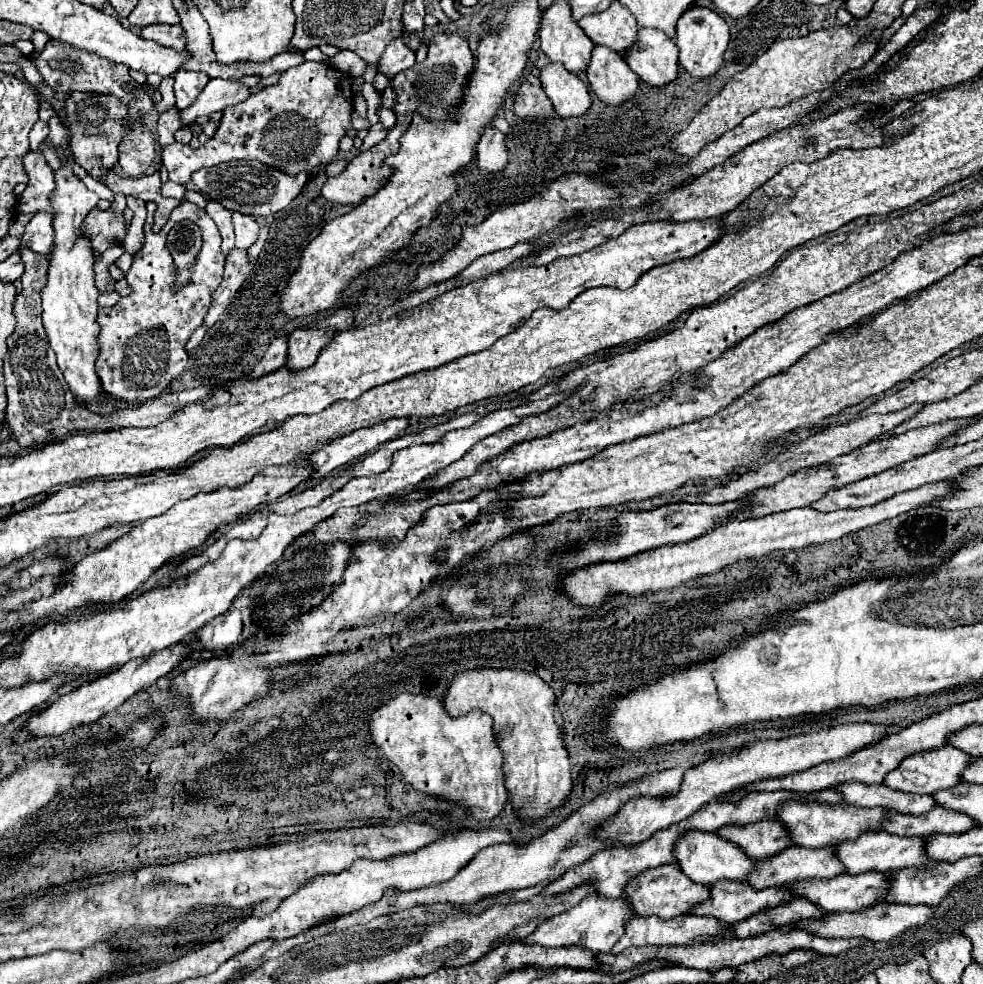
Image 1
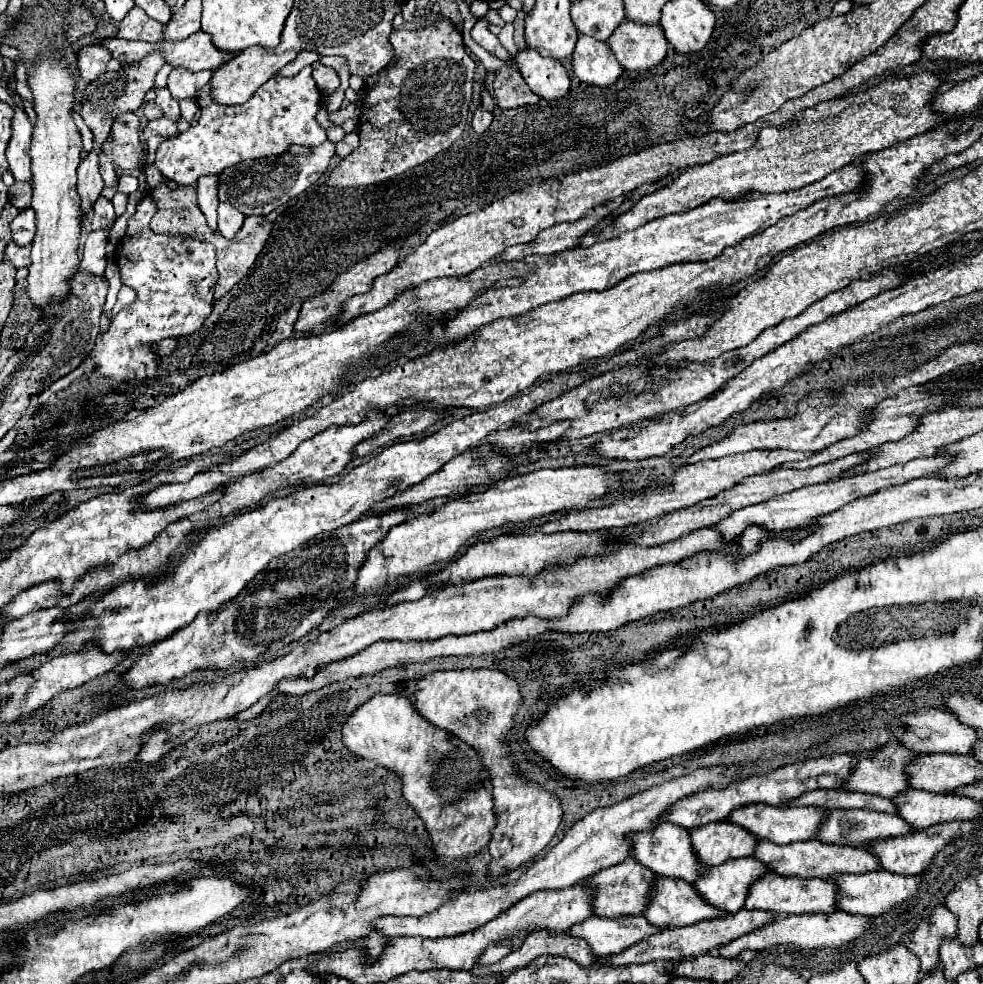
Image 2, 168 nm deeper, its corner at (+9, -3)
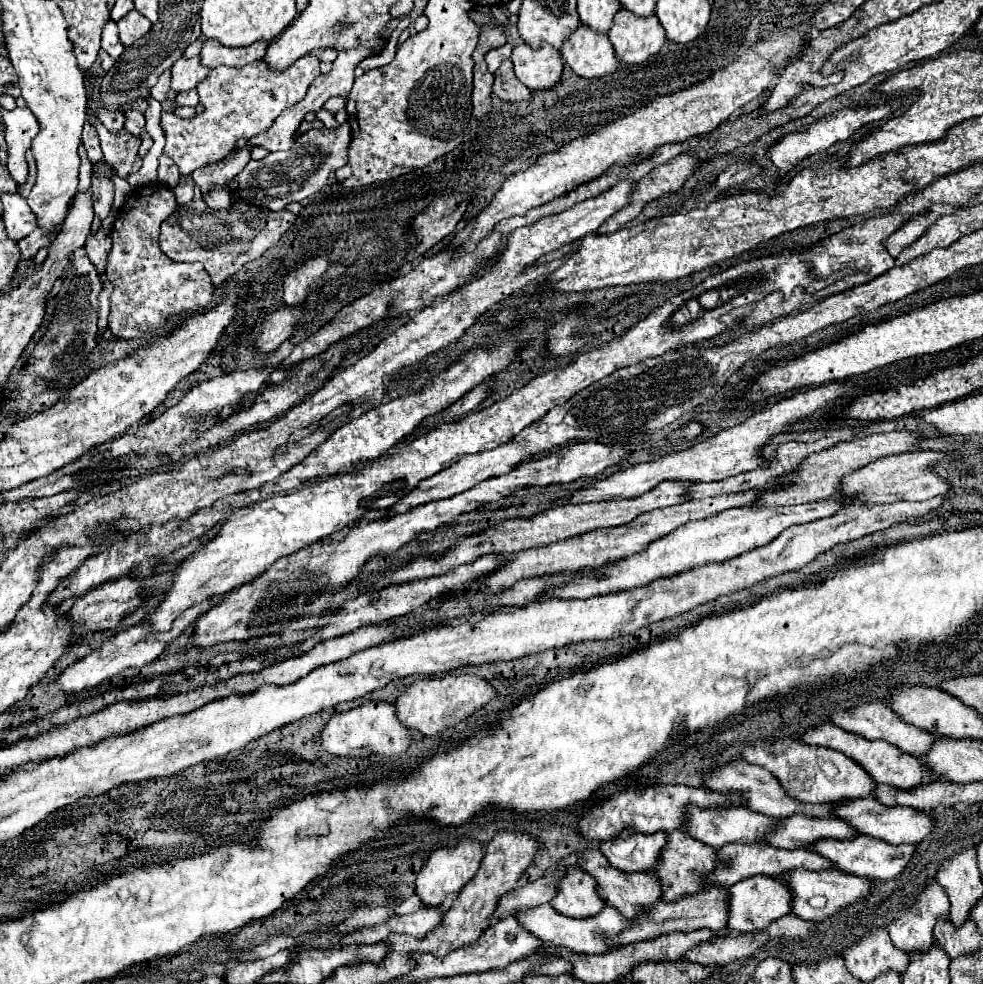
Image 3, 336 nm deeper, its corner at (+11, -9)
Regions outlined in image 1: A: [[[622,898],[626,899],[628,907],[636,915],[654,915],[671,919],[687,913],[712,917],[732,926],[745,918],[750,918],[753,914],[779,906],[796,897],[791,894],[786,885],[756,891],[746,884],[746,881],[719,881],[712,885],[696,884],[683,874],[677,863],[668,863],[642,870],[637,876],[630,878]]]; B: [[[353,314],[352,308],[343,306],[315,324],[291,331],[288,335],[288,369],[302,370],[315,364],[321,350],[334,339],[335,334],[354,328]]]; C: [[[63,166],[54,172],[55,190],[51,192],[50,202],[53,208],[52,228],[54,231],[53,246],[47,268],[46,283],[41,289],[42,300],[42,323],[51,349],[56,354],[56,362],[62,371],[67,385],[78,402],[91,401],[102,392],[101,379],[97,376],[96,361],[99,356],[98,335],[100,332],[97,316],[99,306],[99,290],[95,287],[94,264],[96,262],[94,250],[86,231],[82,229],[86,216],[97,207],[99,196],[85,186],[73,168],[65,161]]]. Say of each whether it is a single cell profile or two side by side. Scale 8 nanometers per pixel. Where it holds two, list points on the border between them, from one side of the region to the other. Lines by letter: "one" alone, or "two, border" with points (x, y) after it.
A: two, border (708, 885), (707, 896), (685, 912)
B: one
C: one

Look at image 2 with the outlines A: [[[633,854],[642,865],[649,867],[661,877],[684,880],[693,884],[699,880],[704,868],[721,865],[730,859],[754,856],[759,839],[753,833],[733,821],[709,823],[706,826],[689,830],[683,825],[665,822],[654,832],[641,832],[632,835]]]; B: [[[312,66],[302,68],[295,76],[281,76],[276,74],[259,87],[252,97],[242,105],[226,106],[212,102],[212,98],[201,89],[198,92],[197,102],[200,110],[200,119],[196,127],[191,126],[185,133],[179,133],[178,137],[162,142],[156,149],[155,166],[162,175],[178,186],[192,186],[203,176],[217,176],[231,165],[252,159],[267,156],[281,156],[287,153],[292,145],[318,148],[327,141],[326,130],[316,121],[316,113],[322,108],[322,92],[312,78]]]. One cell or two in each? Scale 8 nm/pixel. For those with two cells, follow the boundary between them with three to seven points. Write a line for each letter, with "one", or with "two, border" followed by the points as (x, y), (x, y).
A: two, border (690, 830), (691, 845), (704, 867)
B: one

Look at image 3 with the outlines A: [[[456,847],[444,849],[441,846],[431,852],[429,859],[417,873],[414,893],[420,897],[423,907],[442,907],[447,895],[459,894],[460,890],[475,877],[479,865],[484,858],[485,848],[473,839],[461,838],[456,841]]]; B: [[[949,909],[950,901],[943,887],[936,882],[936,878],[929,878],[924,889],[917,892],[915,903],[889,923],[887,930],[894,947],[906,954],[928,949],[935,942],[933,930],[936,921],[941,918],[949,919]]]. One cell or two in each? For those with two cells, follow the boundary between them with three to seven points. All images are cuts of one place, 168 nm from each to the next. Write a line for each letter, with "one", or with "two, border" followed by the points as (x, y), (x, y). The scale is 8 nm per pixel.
A: one
B: one

